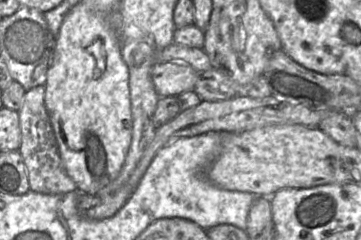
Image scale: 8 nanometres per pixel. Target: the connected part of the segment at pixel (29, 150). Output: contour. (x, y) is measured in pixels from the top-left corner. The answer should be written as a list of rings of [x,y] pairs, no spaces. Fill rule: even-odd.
[[[45,85],[33,87],[25,92],[19,112],[21,145],[19,152],[24,160],[30,190],[33,192],[57,195],[77,189],[75,182],[67,174],[62,163],[55,134],[45,107]]]

